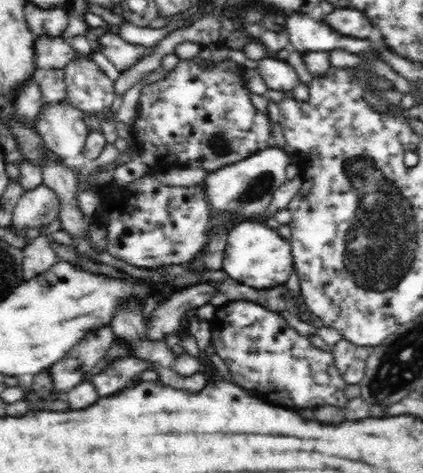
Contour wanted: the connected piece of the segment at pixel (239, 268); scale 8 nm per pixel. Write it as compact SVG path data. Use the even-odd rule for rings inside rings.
M243 220L229 228L222 270L231 279L247 287L262 290L286 283L294 270L290 241L281 238L277 230L267 227L264 221Z

